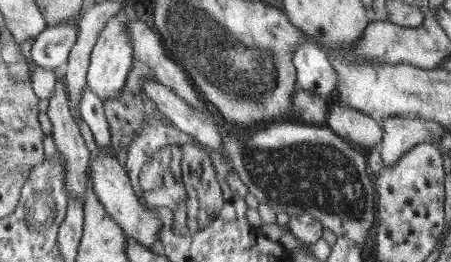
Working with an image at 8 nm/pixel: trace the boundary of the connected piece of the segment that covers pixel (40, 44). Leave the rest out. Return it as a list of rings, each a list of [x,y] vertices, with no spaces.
[[[79,19],[57,23],[38,35],[30,50],[34,65],[54,70],[67,63],[70,48],[74,47],[79,34],[78,24]]]

